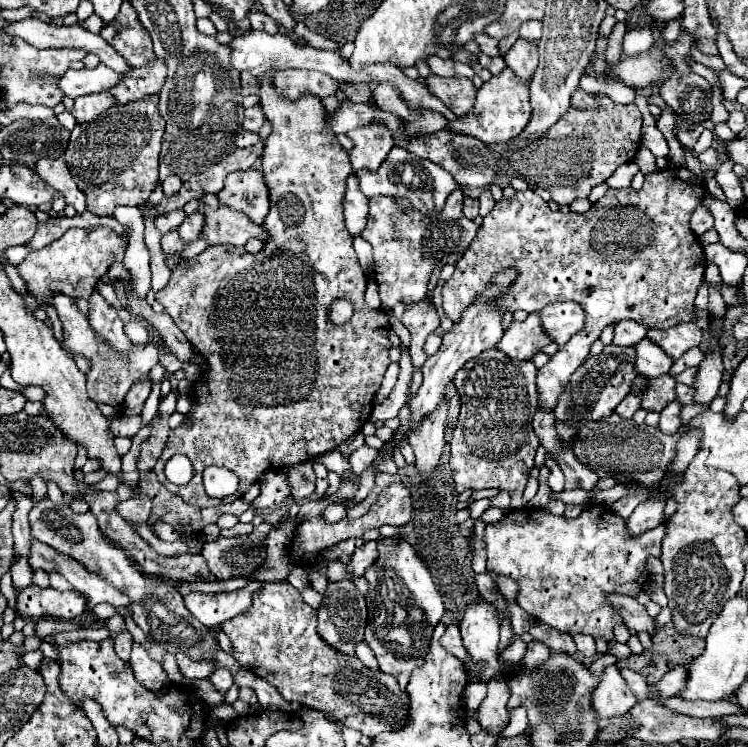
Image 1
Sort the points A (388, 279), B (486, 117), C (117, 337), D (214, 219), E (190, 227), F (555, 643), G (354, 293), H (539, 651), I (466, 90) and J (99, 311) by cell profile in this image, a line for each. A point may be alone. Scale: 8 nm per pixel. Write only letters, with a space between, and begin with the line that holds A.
A
B
C J
D
E
F
G
H
I

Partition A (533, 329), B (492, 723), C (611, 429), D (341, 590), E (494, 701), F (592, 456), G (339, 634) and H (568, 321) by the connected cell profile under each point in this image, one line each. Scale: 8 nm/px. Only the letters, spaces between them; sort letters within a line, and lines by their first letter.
A
B E
C F
D G
H

